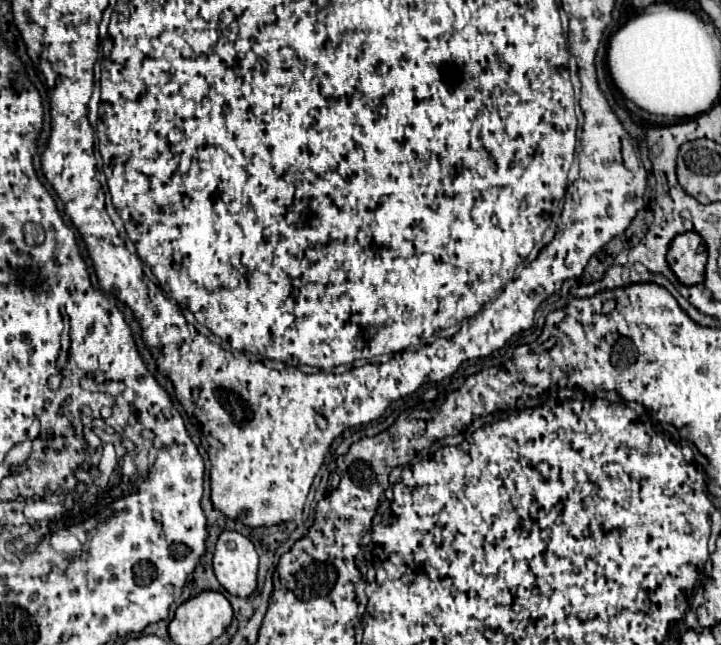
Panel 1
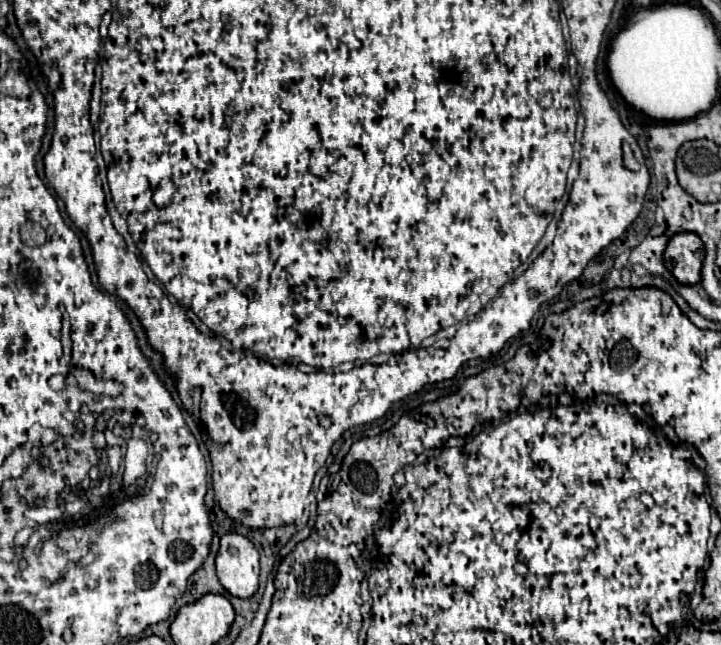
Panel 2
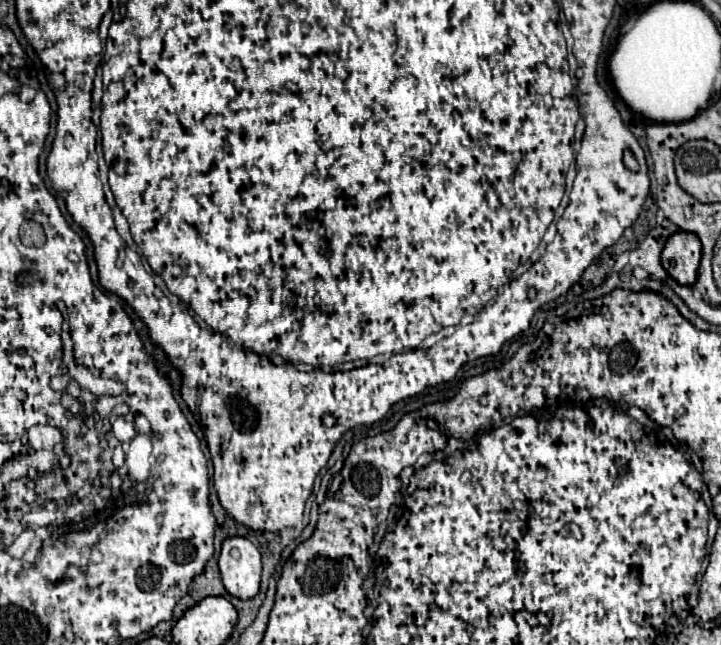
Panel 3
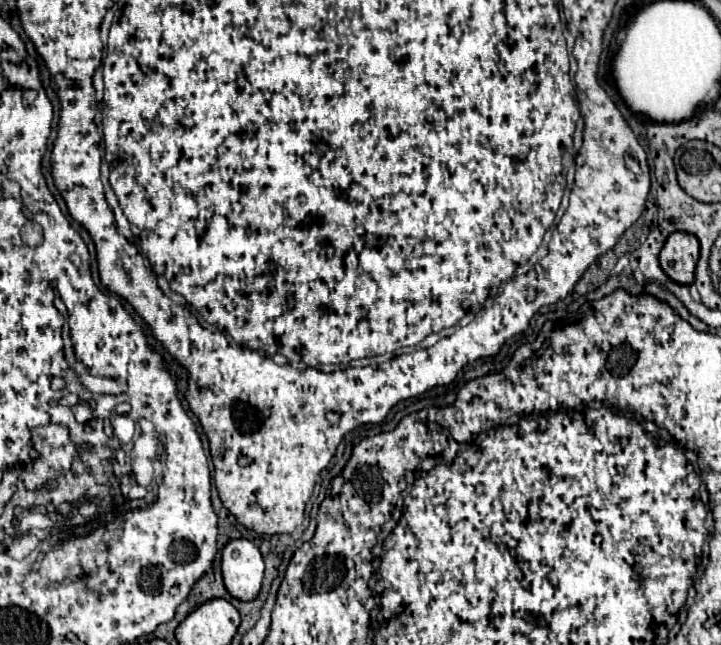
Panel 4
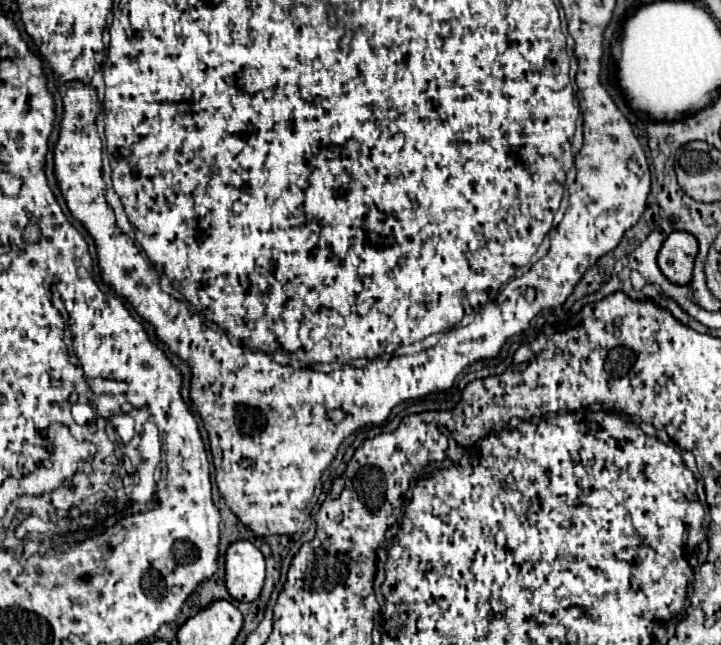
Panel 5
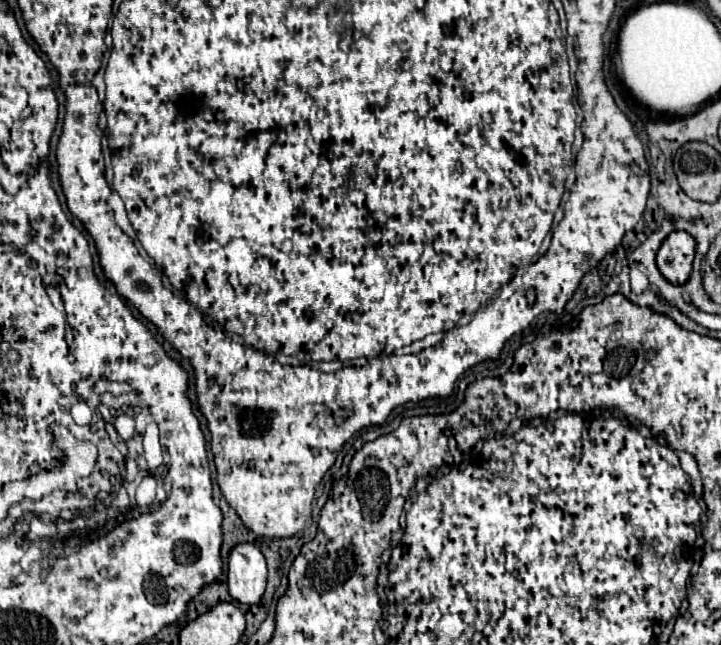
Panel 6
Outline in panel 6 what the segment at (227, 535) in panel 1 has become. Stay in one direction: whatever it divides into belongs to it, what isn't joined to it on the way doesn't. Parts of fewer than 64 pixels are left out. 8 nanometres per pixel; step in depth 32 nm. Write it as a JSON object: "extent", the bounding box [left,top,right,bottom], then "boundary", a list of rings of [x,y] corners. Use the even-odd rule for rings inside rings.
{"extent":[228,544,266,604],"boundary":[[[236,544],[228,554],[228,592],[242,604],[256,604],[266,588],[266,560],[258,546]]]}

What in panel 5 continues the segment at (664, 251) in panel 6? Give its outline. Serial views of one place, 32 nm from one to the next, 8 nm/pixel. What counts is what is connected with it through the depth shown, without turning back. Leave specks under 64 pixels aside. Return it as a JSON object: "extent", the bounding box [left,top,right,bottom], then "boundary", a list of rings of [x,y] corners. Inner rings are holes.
{"extent":[658,232,698,284],"boundary":[[[672,232],[658,254],[658,266],[674,284],[688,284],[692,280],[696,254],[698,240],[692,234]]]}

